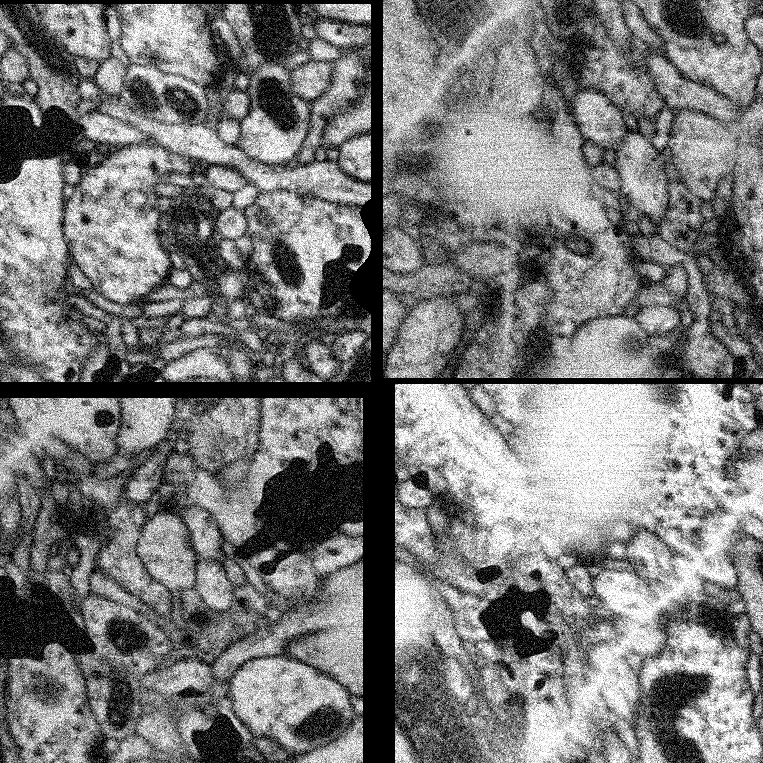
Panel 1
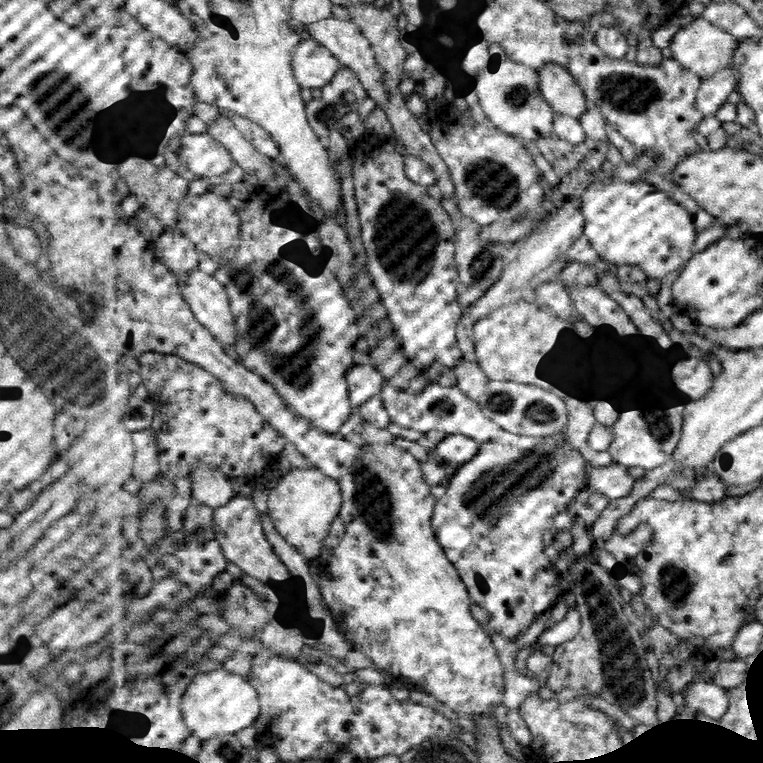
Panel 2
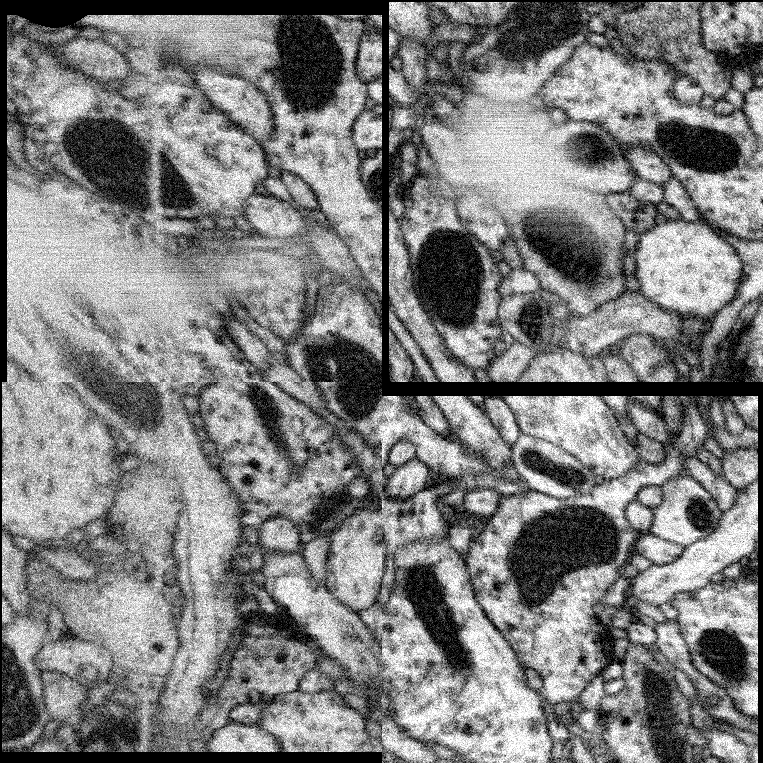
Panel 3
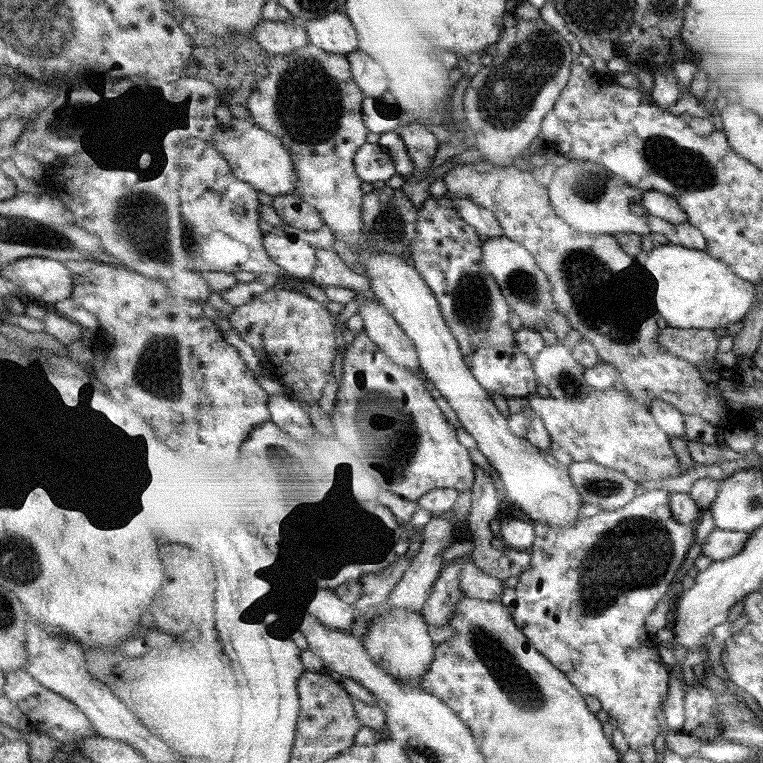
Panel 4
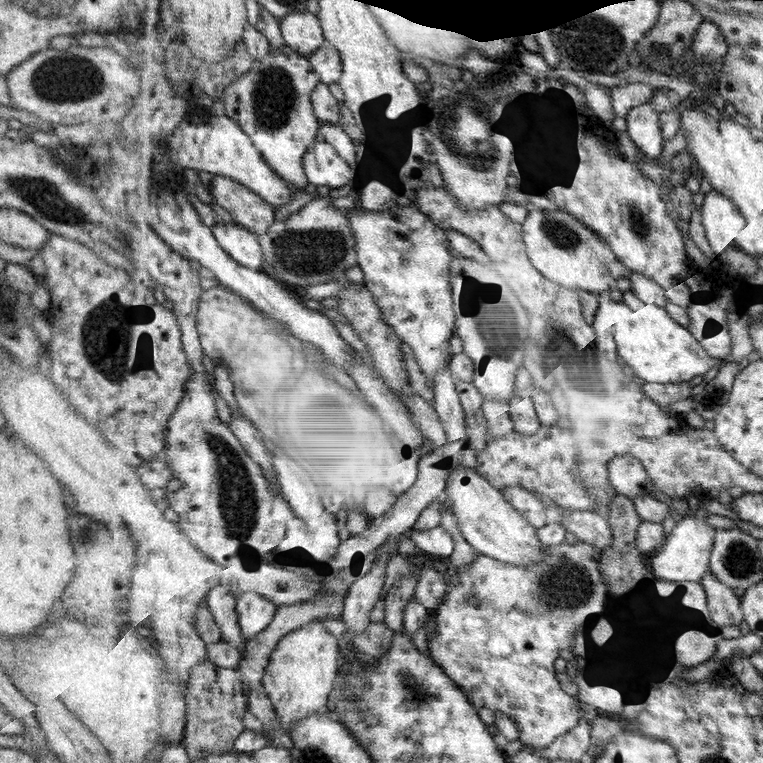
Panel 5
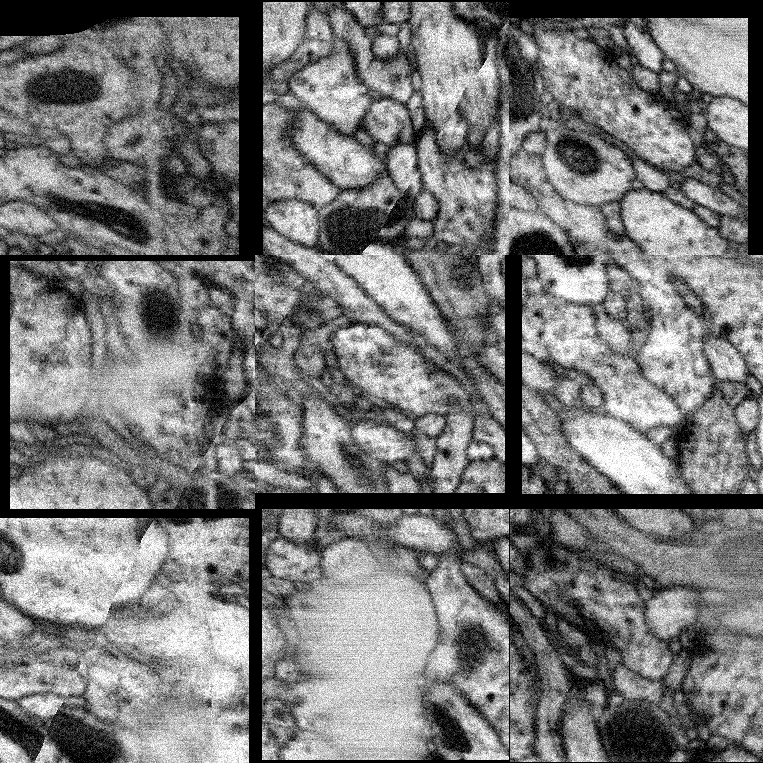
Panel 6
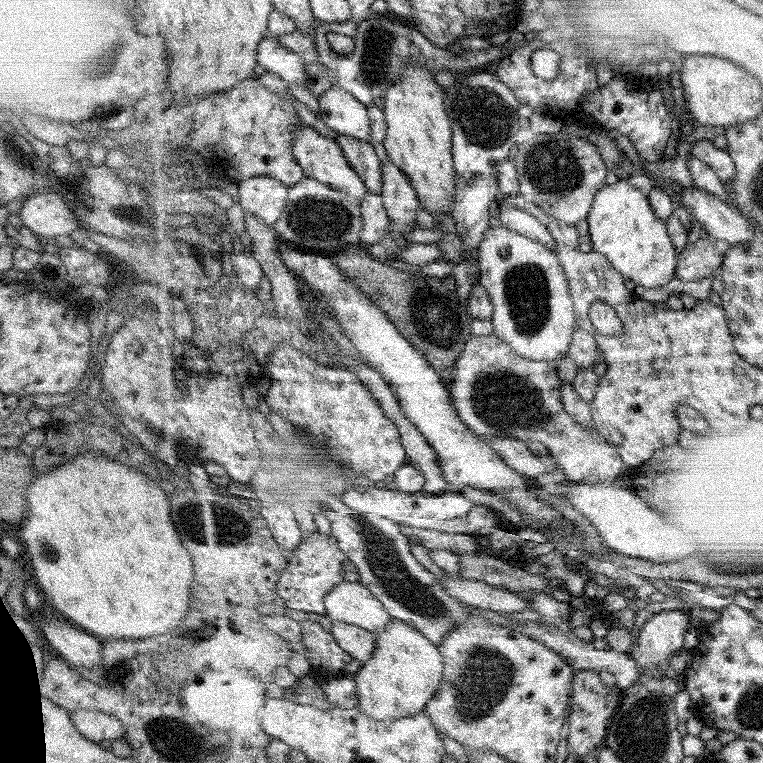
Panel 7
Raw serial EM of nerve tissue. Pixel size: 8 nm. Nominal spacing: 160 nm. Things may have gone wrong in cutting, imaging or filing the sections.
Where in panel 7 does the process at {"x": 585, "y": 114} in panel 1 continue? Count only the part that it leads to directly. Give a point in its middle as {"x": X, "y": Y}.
{"x": 354, "y": 605}

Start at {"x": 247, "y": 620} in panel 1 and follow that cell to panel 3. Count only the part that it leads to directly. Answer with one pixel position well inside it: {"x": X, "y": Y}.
{"x": 639, "y": 216}

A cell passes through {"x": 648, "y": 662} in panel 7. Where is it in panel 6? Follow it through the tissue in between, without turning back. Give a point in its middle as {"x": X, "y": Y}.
{"x": 675, "y": 609}

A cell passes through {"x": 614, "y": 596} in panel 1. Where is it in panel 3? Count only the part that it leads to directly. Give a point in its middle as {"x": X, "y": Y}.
{"x": 273, "y": 219}

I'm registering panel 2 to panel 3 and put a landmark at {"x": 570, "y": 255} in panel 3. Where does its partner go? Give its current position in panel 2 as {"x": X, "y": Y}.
{"x": 517, "y": 210}

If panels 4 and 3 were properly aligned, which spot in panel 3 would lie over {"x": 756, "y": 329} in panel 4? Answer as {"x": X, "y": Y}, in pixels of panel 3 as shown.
{"x": 738, "y": 311}

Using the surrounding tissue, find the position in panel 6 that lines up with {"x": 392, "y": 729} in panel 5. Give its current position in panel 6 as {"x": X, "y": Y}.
{"x": 500, "y": 670}

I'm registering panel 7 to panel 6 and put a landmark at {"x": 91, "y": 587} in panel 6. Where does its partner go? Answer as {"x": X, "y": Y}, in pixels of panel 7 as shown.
{"x": 132, "y": 584}

